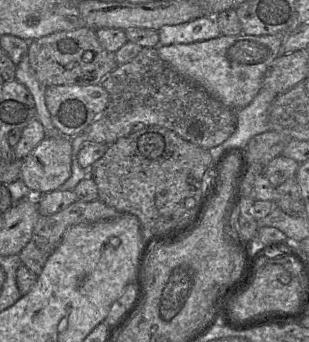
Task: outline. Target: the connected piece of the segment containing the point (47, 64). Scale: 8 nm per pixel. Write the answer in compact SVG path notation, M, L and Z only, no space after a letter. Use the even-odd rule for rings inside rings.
M80 27L71 31L60 31L29 41L28 58L37 79L45 86L99 85L119 64L115 53L106 50L100 43L96 31Z

